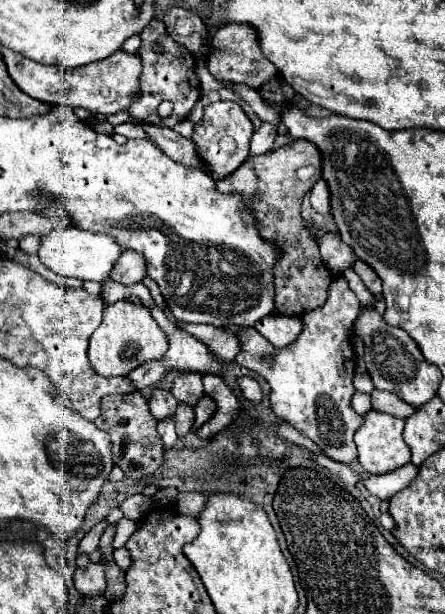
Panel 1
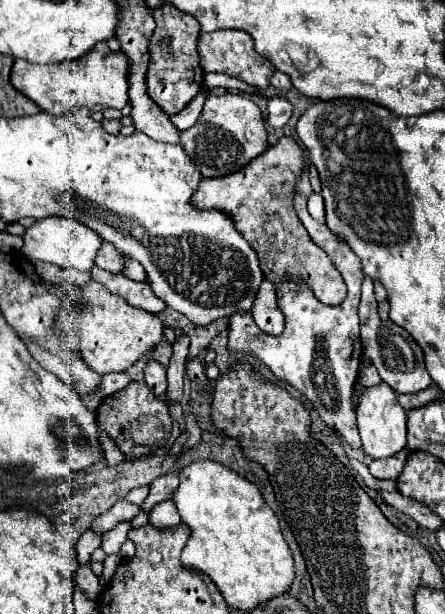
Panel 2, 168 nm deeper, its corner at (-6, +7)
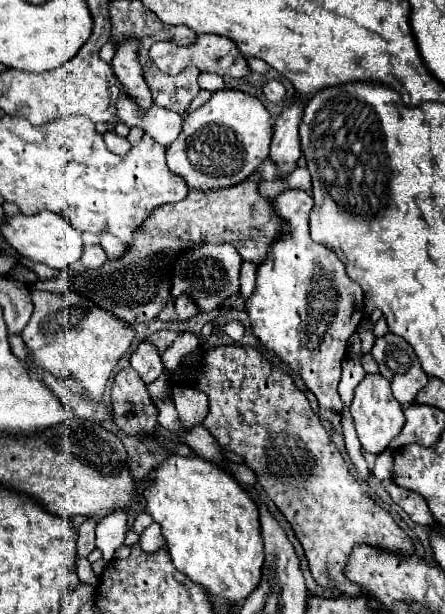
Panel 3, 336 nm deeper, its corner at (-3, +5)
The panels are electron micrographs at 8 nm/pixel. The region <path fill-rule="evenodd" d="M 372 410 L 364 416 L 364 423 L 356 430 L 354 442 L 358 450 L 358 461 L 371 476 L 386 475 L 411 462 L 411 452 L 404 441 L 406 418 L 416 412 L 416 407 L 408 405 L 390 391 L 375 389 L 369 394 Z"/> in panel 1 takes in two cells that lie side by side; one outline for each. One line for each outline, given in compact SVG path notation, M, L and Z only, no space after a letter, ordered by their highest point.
M374 388L369 394L369 397L373 411L393 415L393 417L403 420L406 420L406 418L414 414L417 409L416 407L412 407L412 405L408 405L405 401L402 401L396 394L390 393L390 391Z
M371 410L364 416L364 423L356 430L354 442L358 450L358 461L371 476L386 475L411 462L411 452L404 441L405 420Z

